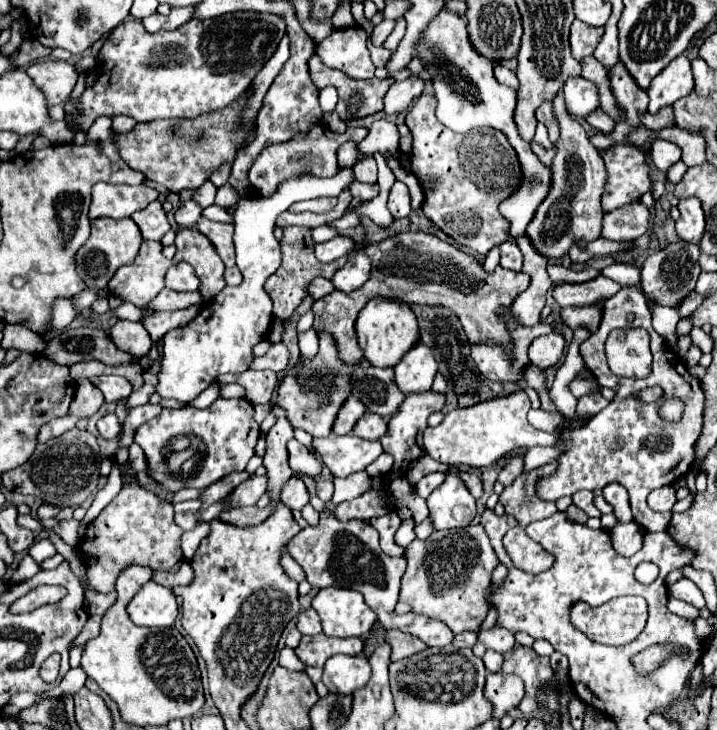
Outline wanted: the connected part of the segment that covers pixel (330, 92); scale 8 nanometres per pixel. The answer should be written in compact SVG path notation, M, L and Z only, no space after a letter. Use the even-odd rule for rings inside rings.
M323 87L319 91L319 103L321 103L321 107L323 107L325 113L333 111L335 103L337 103L337 89L335 87Z

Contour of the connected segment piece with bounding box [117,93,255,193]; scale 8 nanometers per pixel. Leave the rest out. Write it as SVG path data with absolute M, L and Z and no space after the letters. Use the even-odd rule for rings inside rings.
M243 93L231 107L217 113L201 115L197 119L165 119L139 123L133 131L117 135L119 153L129 167L145 173L147 179L163 185L173 193L179 193L183 189L197 189L223 161L235 159L239 145L255 127L255 123L251 123L245 127L245 131L235 129L239 121L237 115L245 105L245 97L247 93Z

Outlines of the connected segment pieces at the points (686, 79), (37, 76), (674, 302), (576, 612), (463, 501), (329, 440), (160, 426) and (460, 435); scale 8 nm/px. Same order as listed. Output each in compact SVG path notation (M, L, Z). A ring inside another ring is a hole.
M685 55L673 59L649 85L649 113L657 113L665 105L673 105L677 99L693 91L691 61Z
M43 59L43 61L31 63L27 67L27 75L41 89L41 93L47 99L47 105L63 103L71 95L77 83L77 71L67 61Z
M685 241L671 243L665 249L649 255L641 269L641 285L643 285L645 295L659 305L667 305L673 309L679 307L681 299L685 299L685 295L695 291L695 283L701 271L697 257L699 257L699 247L695 247L693 243L685 243Z
M615 597L609 603L603 603L601 607L589 607L587 603L575 603L571 607L571 623L597 643L627 645L645 629L647 603L641 597Z
M447 473L447 479L427 497L435 529L467 527L475 517L475 499L461 477Z
M331 433L325 439L313 437L311 445L335 477L347 477L355 471L365 471L365 467L383 453L379 441L365 441L351 433L343 437Z
M219 397L209 409L193 409L193 407L183 407L183 409L163 409L159 417L143 423L137 433L135 433L135 443L141 445L141 449L147 455L149 463L149 475L159 481L165 489L169 491L179 491L183 487L201 487L199 481L199 469L205 465L207 467L207 487L221 477L233 473L233 471L245 471L247 461L255 455L255 439L249 439L251 435L251 425L253 425L253 405L247 399L223 399ZM183 449L195 449L195 457L183 463L183 469L179 473L173 473L169 469L169 457L177 451Z
M521 391L511 395L487 399L475 403L471 407L457 407L449 411L441 425L427 427L423 433L423 441L429 457L447 463L447 465L467 465L467 467L489 467L497 459L521 449L529 449L535 445L555 445L553 435L535 429L527 421L529 397Z

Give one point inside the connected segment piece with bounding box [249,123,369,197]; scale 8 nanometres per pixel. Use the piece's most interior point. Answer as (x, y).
(315, 152)

